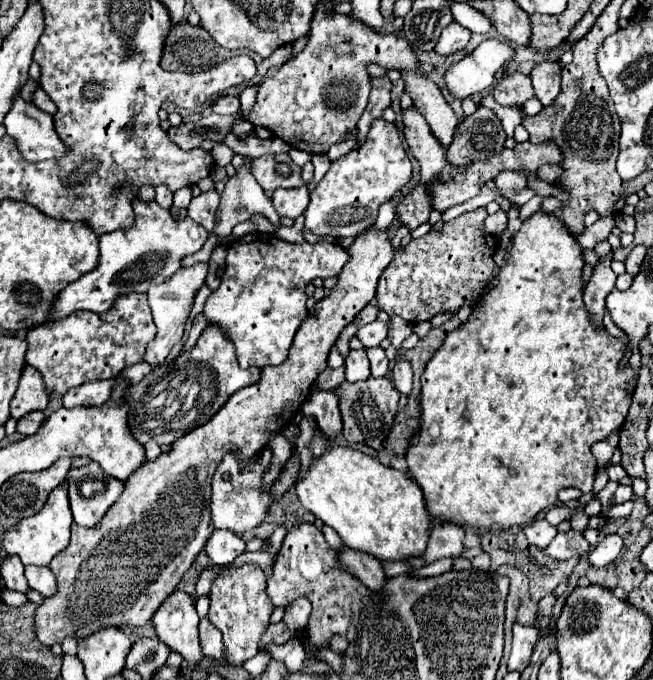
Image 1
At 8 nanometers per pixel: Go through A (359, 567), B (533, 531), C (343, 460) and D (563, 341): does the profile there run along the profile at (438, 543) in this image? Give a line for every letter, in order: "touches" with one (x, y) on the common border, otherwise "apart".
A: apart
B: apart
C: touches (427, 540)
D: touches (453, 523)

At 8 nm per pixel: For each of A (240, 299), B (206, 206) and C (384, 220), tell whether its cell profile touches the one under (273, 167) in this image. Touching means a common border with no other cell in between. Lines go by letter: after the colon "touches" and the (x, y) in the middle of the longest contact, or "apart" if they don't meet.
A: apart
B: apart
C: apart

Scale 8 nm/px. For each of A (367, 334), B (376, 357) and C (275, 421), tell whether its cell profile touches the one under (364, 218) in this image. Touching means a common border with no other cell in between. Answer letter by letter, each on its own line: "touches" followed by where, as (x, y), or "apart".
A: apart
B: apart
C: touches (363, 232)

